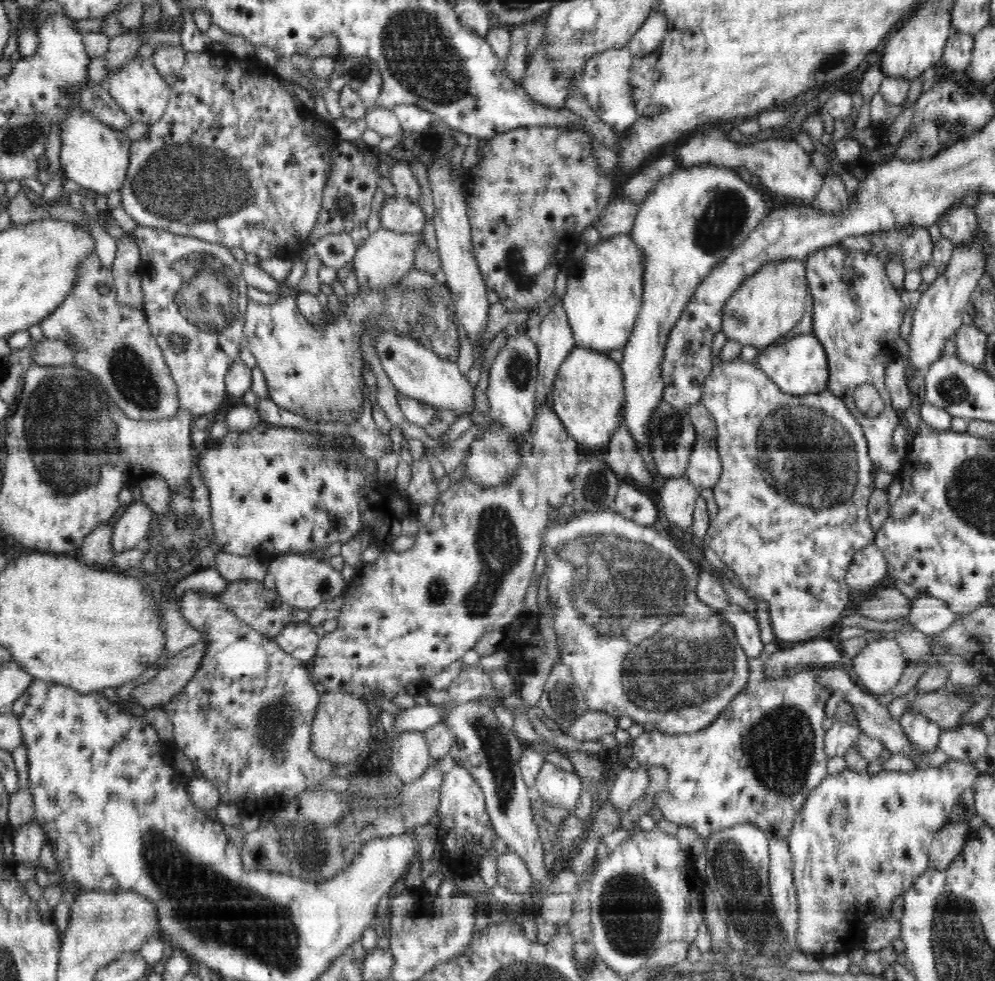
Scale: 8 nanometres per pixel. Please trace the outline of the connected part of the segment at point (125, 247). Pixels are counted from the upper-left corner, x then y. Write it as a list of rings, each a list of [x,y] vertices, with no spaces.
[[[126,233],[124,240],[117,241],[113,265],[116,298],[120,306],[127,306],[132,310],[143,310],[143,290],[137,270],[141,264],[141,252],[133,239],[133,234]]]

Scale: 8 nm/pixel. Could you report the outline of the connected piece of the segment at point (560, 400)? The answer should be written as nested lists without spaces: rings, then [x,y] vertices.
[[[576,346],[566,355],[551,390],[552,408],[576,442],[589,449],[608,444],[623,418],[623,380],[619,363],[607,354]]]

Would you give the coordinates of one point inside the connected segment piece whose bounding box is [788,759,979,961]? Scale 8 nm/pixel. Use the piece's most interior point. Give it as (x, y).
(859, 840)

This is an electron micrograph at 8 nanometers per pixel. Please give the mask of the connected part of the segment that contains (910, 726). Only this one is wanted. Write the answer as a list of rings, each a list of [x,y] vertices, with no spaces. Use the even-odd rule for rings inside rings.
[[[906,711],[900,718],[900,727],[905,735],[920,750],[938,749],[938,740],[943,731],[938,724],[931,722],[928,718]]]

